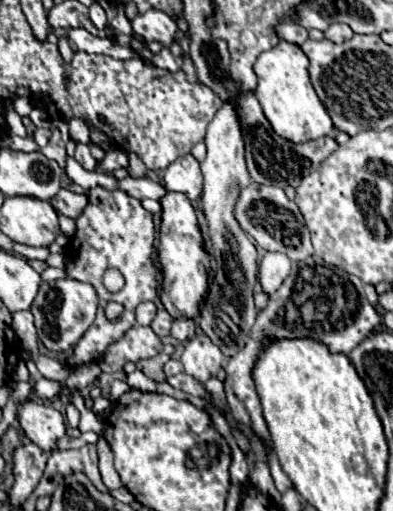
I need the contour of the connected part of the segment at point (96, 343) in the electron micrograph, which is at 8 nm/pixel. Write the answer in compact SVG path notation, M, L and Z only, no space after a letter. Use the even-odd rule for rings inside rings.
M102 187L90 189L88 193L88 205L82 211L82 215L76 219L76 235L74 243L78 243L76 253L72 259L66 259L66 273L68 277L76 281L90 283L98 293L98 313L94 325L82 335L80 343L74 347L74 355L70 363L90 363L98 361L104 349L120 339L128 327L134 325L134 309L142 301L150 301L158 295L158 283L156 283L156 267L152 263L152 249L154 249L154 221L152 213L148 213L138 199L122 193L122 191L106 191ZM108 267L116 267L126 283L118 293L108 293L102 287L102 275ZM108 301L116 301L124 305L124 313L120 321L110 323L104 317L104 307ZM98 353L98 355L96 355Z

